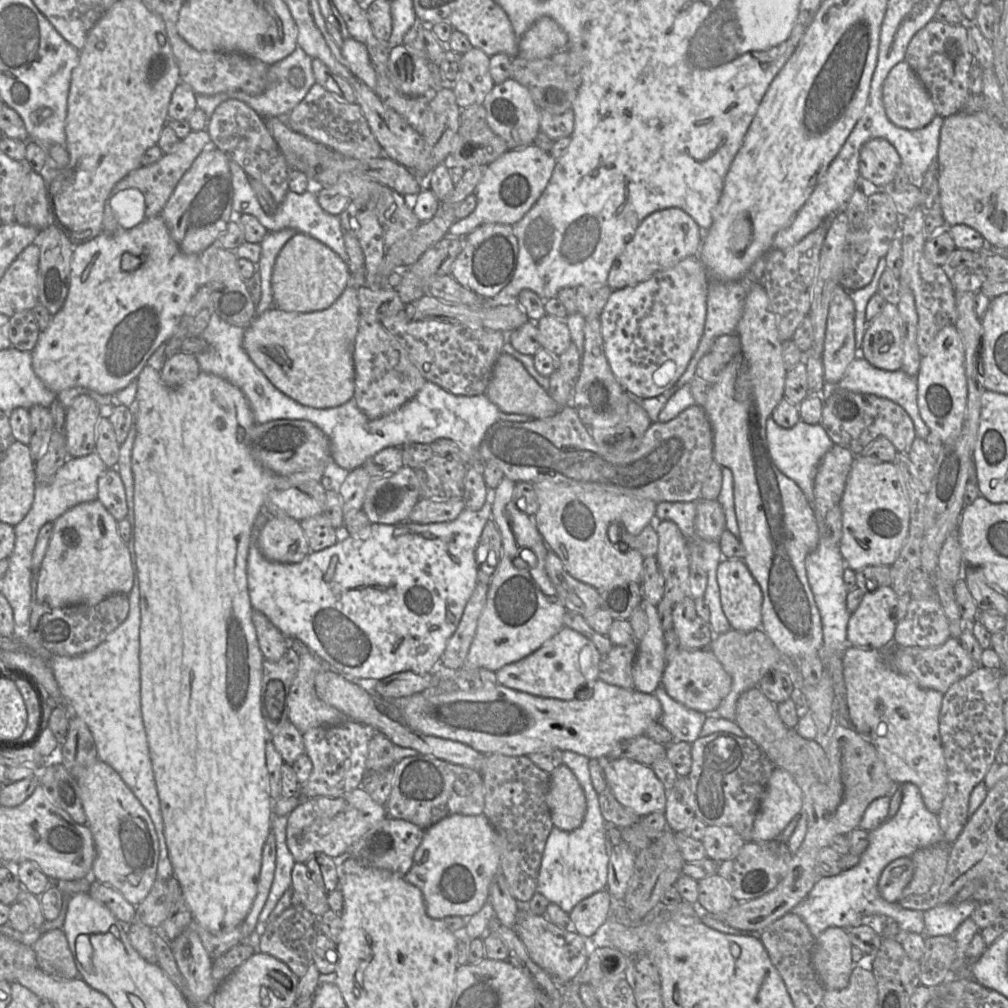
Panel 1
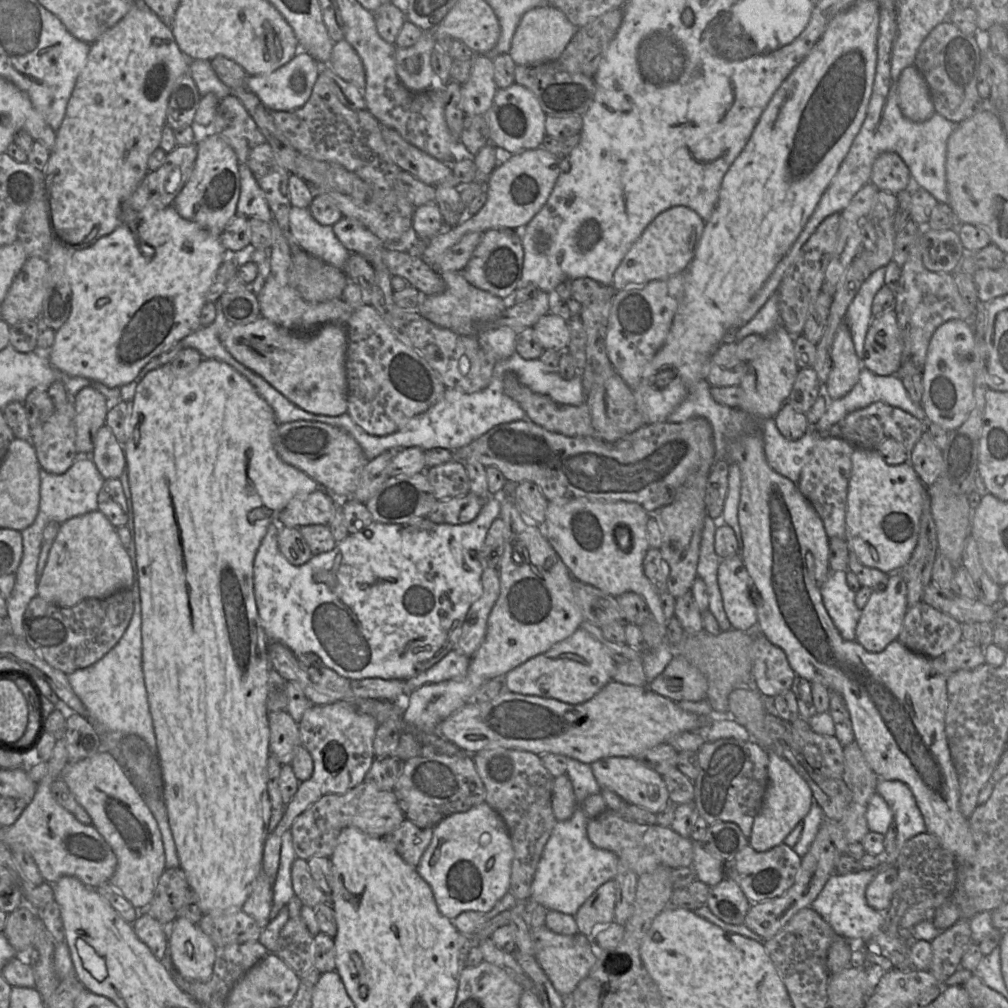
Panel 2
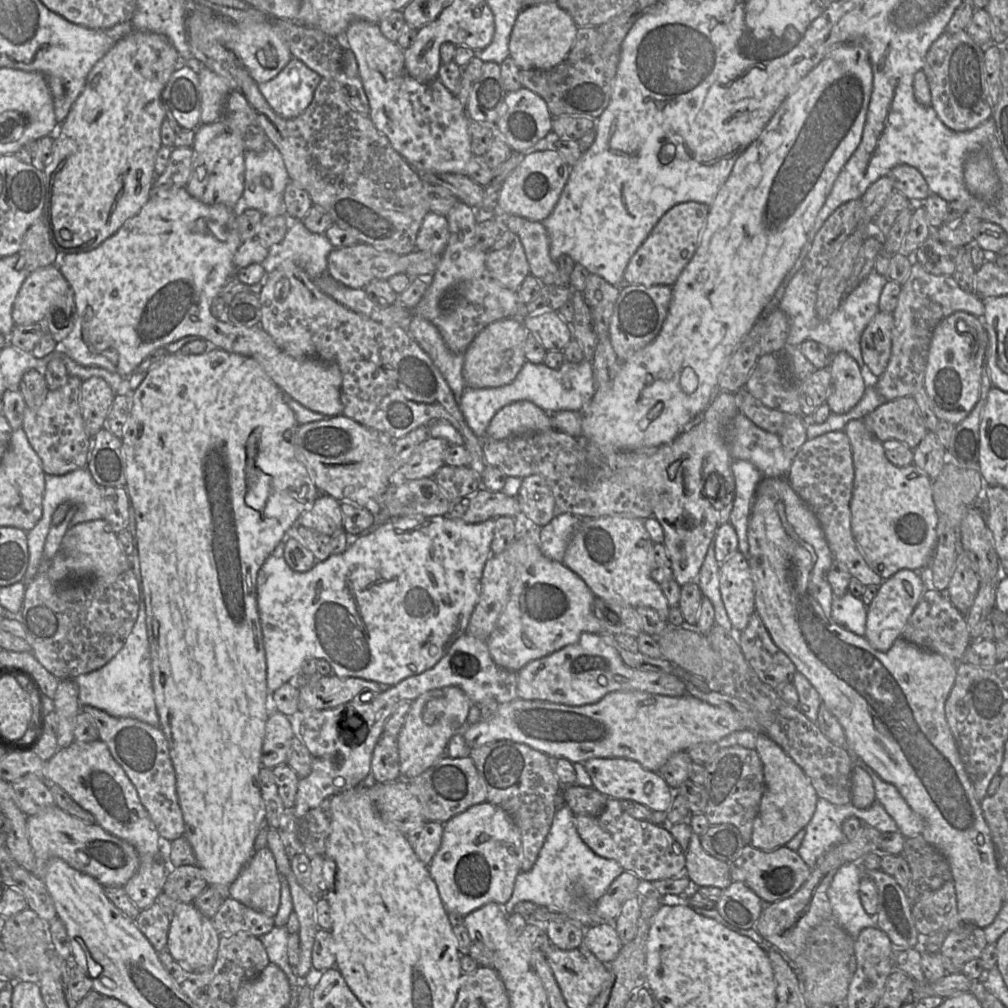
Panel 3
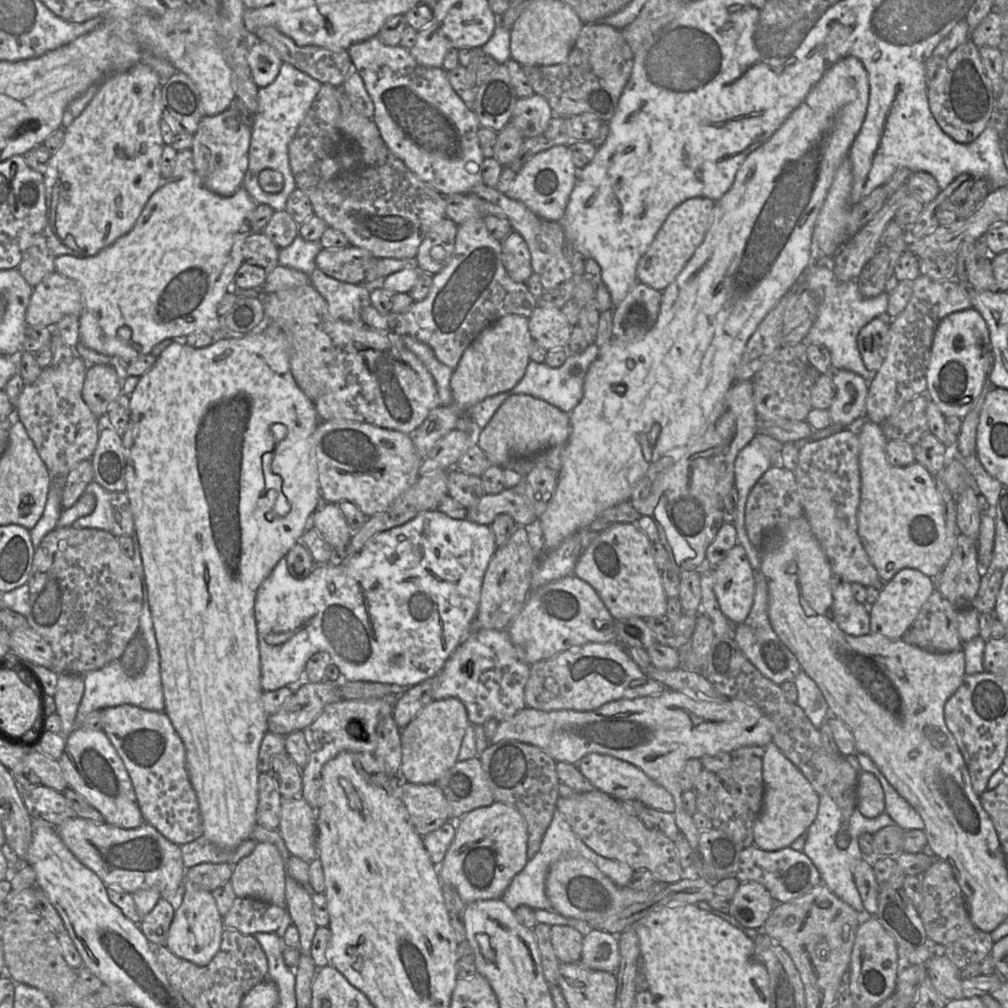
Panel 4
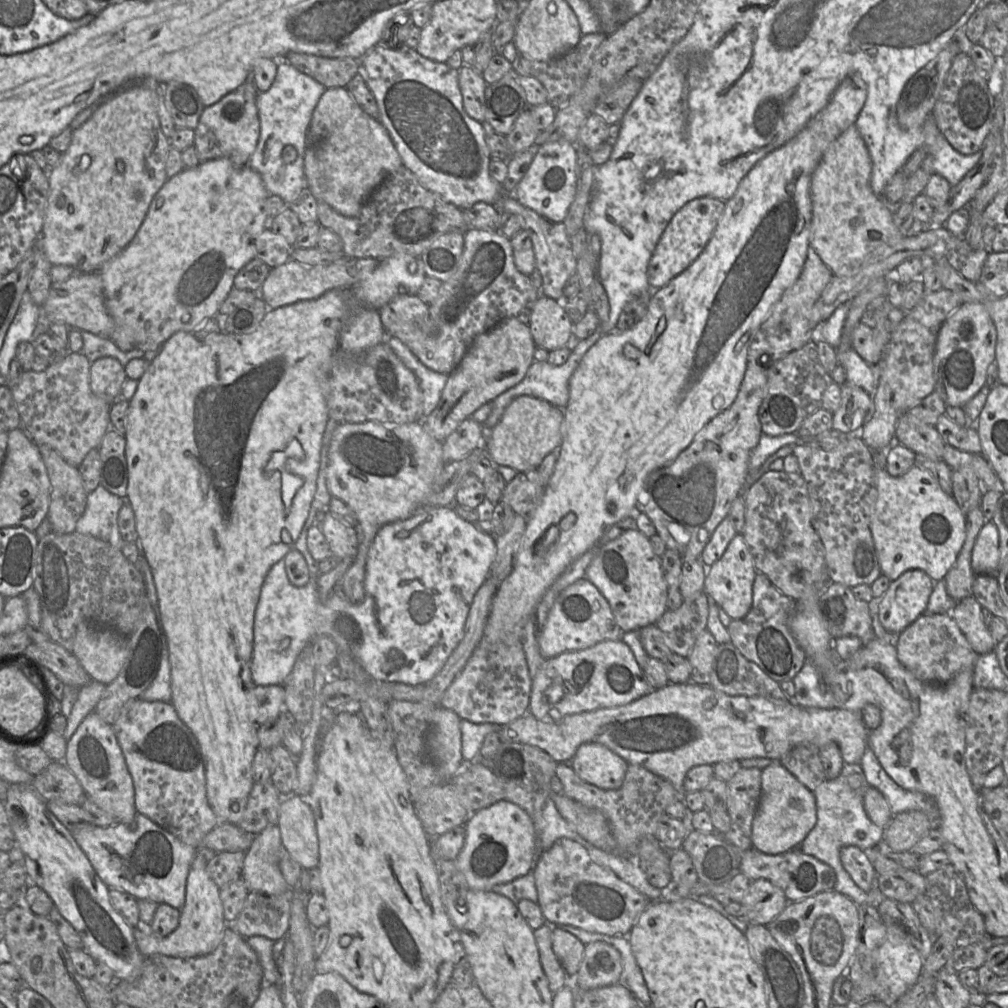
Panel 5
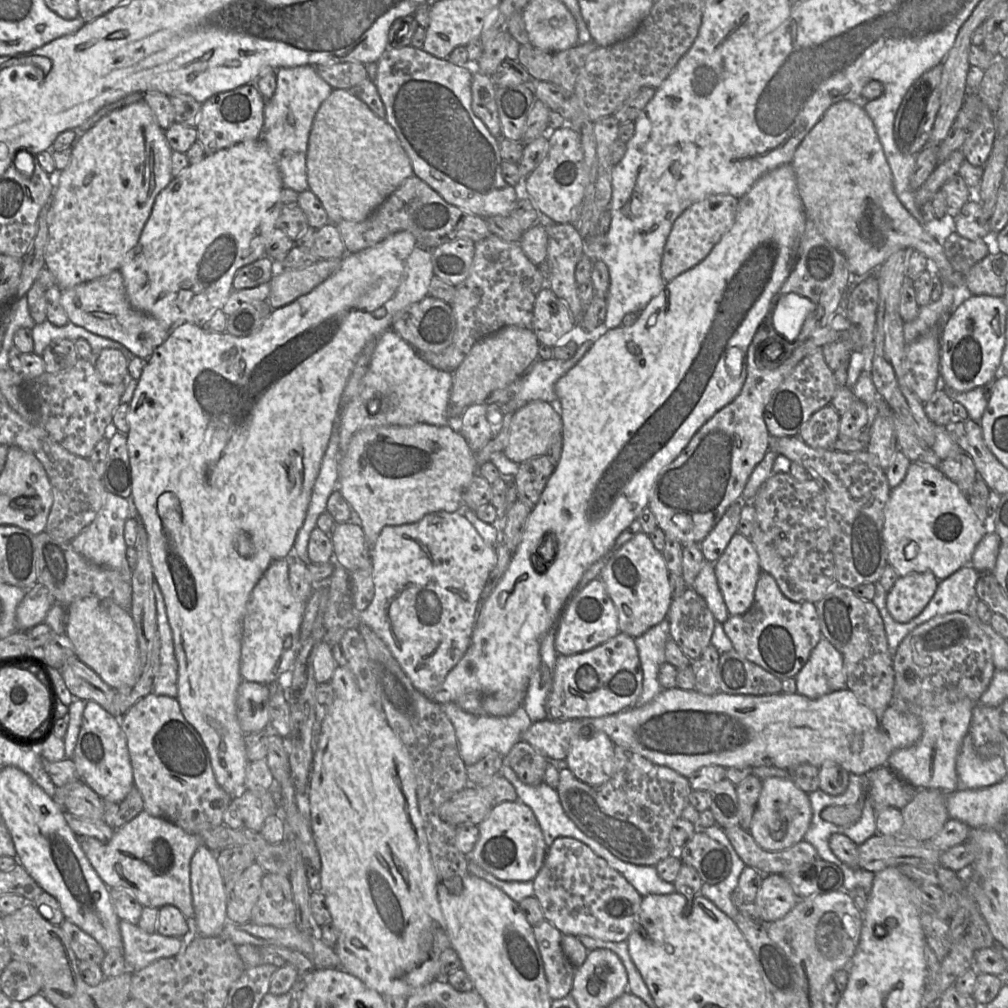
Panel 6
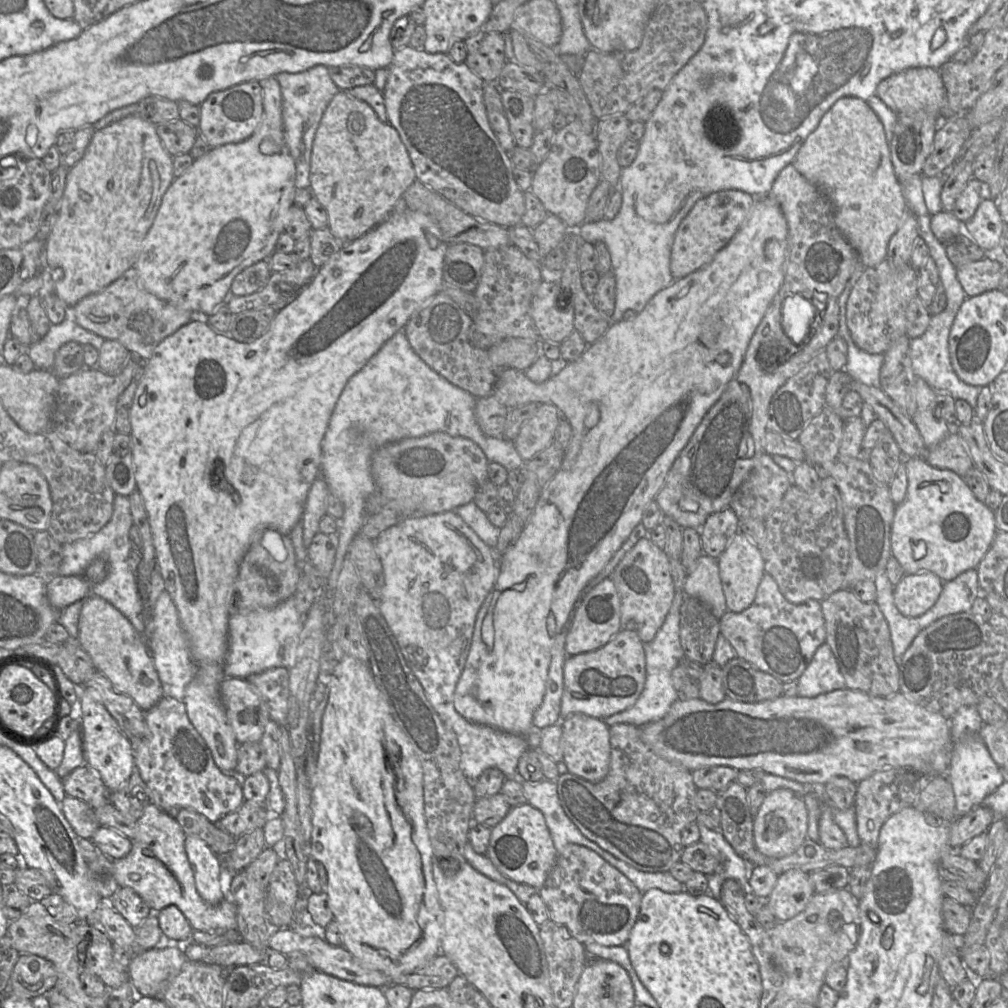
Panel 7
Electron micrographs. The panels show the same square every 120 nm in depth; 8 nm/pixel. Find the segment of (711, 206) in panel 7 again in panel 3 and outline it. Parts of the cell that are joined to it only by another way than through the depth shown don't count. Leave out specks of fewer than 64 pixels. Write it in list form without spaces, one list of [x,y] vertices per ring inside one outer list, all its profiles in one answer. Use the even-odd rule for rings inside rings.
[[[695,201],[679,203],[666,212],[630,259],[624,284],[672,287],[700,246],[709,212],[709,205]]]

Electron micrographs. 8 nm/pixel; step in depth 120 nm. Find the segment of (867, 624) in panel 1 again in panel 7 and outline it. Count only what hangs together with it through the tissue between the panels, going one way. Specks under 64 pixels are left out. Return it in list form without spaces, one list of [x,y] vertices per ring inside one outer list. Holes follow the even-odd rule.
[[[932,572],[906,574],[894,586],[894,604],[903,616],[919,617],[937,602],[943,584]]]

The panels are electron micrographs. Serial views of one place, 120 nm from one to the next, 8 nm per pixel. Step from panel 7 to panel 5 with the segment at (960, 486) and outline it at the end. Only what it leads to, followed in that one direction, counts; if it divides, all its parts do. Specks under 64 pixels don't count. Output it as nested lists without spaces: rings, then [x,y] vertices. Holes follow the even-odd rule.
[[[885,452],[874,454],[877,499],[870,529],[881,574],[892,582],[908,570],[920,569],[934,582],[943,579],[964,544],[966,516],[929,471],[914,465],[904,474],[893,477],[885,467]]]

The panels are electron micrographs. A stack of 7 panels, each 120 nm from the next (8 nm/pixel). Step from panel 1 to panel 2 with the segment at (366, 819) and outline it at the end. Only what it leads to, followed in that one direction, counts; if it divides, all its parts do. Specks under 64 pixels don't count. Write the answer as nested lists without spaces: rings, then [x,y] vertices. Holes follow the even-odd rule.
[[[364,781],[345,794],[327,794],[301,813],[291,826],[292,843],[297,858],[308,861],[313,856],[330,858],[341,831],[355,827],[363,833],[383,838],[396,830],[405,820],[393,790],[381,790]]]

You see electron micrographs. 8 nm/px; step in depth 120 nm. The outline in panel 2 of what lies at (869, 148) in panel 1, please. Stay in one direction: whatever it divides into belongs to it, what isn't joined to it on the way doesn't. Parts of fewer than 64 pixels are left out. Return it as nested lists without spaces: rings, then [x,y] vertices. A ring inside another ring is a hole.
[[[884,152],[873,163],[870,182],[879,191],[896,195],[909,186],[911,174],[897,153]]]

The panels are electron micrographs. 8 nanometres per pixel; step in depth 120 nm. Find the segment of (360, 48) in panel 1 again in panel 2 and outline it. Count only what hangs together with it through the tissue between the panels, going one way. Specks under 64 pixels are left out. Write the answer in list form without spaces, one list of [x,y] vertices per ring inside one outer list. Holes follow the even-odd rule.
[[[344,38],[333,44],[329,65],[338,76],[363,91],[366,79],[362,60]]]

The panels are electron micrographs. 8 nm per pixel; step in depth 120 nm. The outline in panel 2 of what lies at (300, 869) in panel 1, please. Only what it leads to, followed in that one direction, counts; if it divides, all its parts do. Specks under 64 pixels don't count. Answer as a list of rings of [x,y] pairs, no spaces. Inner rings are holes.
[[[297,858],[292,864],[292,885],[303,905],[315,908],[326,902],[326,894],[314,881],[306,860]]]

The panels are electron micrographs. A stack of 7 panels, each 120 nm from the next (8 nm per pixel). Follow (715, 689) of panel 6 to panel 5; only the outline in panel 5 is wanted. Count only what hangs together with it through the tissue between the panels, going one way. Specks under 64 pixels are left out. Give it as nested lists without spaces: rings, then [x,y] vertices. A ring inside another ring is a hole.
[[[708,629],[699,634],[691,653],[687,657],[692,683],[709,685],[717,645],[718,643]]]

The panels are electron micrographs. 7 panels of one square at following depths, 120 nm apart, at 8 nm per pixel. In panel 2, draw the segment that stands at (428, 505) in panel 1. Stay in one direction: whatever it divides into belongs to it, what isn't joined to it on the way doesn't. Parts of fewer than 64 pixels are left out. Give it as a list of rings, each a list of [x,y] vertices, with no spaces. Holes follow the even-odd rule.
[[[472,492],[464,496],[440,500],[426,519],[435,524],[466,524],[478,516],[485,500]]]

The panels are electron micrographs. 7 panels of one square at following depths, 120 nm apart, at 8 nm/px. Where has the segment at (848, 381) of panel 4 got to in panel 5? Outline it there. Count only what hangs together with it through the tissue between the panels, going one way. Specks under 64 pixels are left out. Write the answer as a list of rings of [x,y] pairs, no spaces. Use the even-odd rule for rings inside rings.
[[[846,381],[841,385],[840,407],[833,413],[833,429],[843,433],[859,433],[867,421],[870,408],[870,394]]]

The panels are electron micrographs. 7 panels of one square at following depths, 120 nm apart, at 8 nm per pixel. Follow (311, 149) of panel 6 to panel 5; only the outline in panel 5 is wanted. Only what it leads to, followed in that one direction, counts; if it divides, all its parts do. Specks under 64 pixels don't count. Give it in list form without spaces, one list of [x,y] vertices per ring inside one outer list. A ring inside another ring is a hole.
[[[345,87],[326,89],[315,107],[306,133],[304,174],[317,202],[322,201],[346,217],[357,216],[383,180],[402,166],[402,160],[385,127],[366,114]]]

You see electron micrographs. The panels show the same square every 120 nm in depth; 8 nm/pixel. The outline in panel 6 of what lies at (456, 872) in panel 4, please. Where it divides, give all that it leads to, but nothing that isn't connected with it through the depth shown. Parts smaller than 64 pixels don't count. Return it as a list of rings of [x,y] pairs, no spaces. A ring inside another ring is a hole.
[[[519,800],[495,804],[478,827],[479,839],[471,853],[466,855],[469,861],[503,881],[534,880],[544,862],[548,846],[540,824],[528,805]]]

